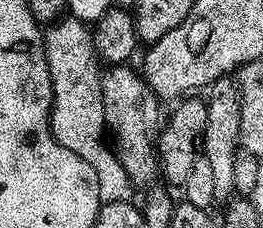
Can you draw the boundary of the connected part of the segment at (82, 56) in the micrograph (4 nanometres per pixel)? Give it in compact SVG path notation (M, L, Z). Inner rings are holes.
M61 18L43 29L46 62L50 66L52 83L52 133L66 150L74 150L98 174L98 194L101 201L131 201L134 187L123 169L122 162L106 143L106 127L103 116L101 65L94 50L92 28L83 20Z

